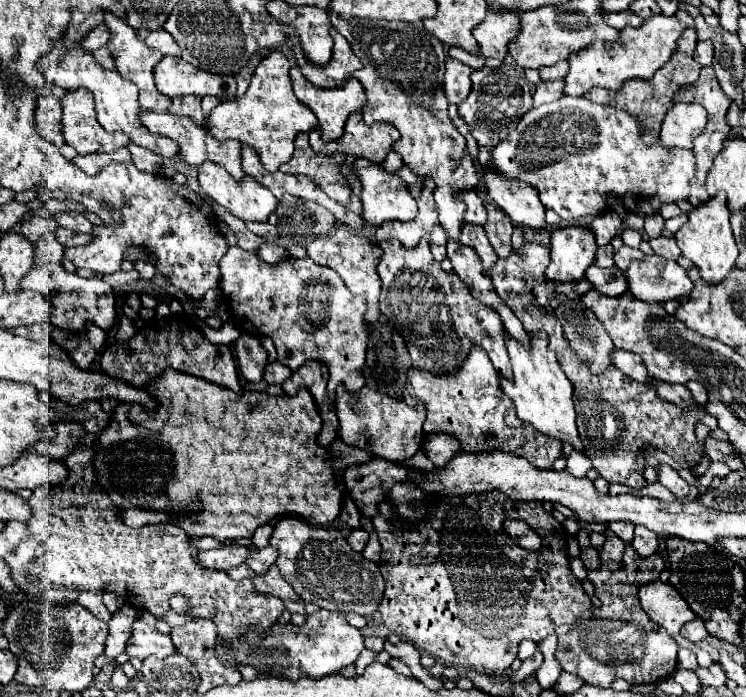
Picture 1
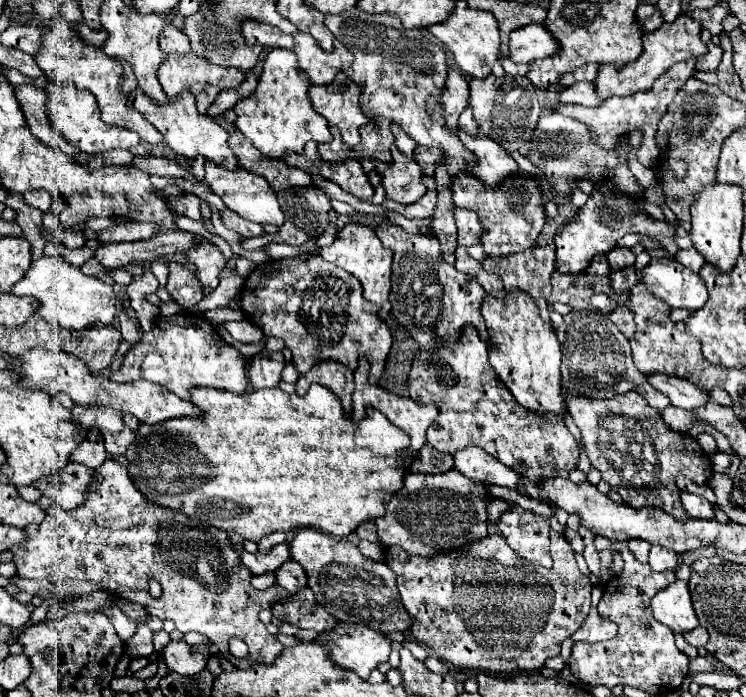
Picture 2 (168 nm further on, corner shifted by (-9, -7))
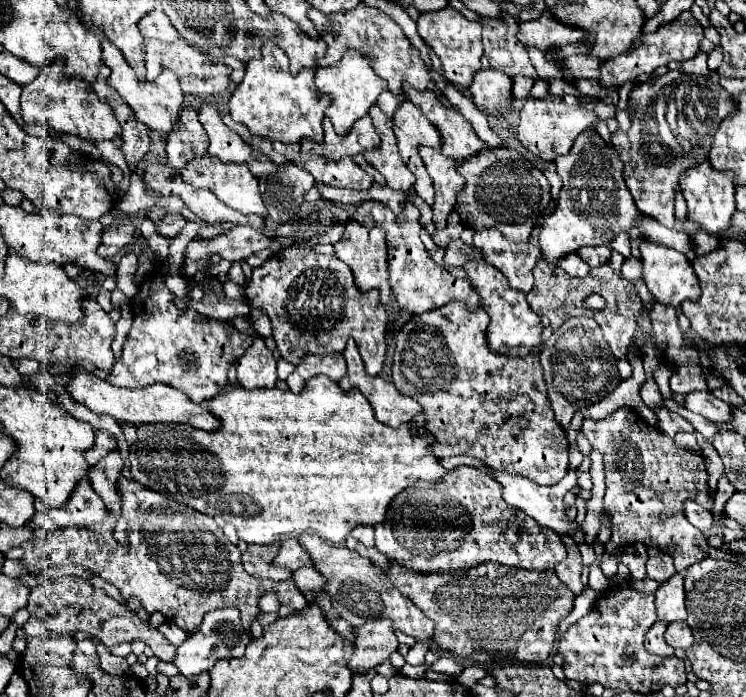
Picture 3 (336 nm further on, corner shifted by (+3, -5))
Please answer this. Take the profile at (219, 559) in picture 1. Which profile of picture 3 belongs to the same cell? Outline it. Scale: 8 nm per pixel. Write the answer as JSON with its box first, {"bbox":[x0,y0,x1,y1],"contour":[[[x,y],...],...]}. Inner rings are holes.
{"bbox":[274,538,312,570],"contour":[[[290,538],[290,540],[282,542],[282,548],[280,548],[278,556],[274,558],[274,564],[282,566],[282,568],[298,570],[302,566],[312,566],[312,558],[308,558],[308,550],[304,550],[304,546],[300,546],[300,542],[296,538]]]}

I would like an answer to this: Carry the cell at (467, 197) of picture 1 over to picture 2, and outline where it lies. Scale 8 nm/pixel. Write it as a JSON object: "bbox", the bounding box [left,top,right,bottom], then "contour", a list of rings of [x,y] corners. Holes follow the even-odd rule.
{"bbox":[454,208,484,246],"contour":[[[454,208],[454,220],[458,226],[458,244],[460,246],[472,246],[480,242],[480,236],[484,234],[484,224],[476,216],[476,212],[470,212],[466,208]]]}

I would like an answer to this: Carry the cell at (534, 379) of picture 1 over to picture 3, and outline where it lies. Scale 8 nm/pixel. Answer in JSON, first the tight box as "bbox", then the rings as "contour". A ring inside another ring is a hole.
{"bbox":[464,260,540,356],"contour":[[[468,260],[464,264],[464,270],[474,286],[474,290],[480,294],[482,308],[490,316],[490,326],[488,326],[488,342],[494,352],[508,354],[508,356],[528,356],[534,352],[536,346],[540,346],[540,316],[532,312],[532,308],[526,302],[526,296],[520,294],[520,290],[512,290],[504,274],[496,270],[496,266],[484,262],[484,260]]]}

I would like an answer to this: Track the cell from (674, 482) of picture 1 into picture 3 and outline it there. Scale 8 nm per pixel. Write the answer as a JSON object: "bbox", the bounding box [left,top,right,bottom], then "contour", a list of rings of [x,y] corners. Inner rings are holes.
{"bbox":[684,500,714,532],"contour":[[[688,500],[688,502],[684,504],[684,514],[686,514],[688,522],[690,522],[692,526],[696,526],[698,530],[702,530],[702,532],[706,532],[706,530],[712,526],[712,522],[714,522],[712,512],[708,512],[706,508],[702,508],[700,504],[696,504],[696,502],[692,502],[692,500]]]}

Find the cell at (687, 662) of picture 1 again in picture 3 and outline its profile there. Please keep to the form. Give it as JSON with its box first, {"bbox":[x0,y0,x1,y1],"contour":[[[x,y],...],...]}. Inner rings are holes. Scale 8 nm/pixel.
{"bbox":[644,622,674,656],"contour":[[[656,622],[649,629],[644,641],[645,649],[648,652],[652,652],[656,656],[672,656],[674,654],[674,650],[670,646],[666,646],[666,642],[664,642],[664,630],[666,630],[664,622]]]}

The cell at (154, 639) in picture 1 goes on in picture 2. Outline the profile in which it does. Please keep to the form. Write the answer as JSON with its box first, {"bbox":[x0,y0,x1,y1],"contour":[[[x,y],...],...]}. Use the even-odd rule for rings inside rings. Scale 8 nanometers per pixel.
{"bbox":[162,640,210,676],"contour":[[[170,640],[168,646],[162,650],[162,658],[164,658],[168,670],[192,676],[206,668],[210,652],[206,646],[190,646],[184,640],[180,640],[180,642]]]}

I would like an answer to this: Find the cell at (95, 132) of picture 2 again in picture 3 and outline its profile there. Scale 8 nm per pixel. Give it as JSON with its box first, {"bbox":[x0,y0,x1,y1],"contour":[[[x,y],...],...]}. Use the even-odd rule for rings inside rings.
{"bbox":[20,58,120,142],"contour":[[[56,58],[52,66],[42,68],[42,72],[30,82],[22,86],[20,96],[20,110],[22,118],[28,124],[46,124],[54,130],[80,136],[88,142],[100,140],[114,140],[120,134],[120,124],[114,118],[110,104],[102,102],[94,90],[86,84],[84,78],[74,74],[64,74],[64,58]]]}

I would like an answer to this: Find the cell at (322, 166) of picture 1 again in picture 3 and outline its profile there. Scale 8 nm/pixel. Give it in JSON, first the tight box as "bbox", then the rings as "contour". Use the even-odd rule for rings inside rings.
{"bbox":[338,158,374,190],"contour":[[[352,158],[338,160],[338,188],[368,190],[374,184],[374,178],[368,176]]]}

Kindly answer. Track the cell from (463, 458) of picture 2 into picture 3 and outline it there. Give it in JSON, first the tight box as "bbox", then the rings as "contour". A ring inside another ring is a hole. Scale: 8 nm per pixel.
{"bbox":[494,470,586,544],"contour":[[[494,470],[494,480],[502,484],[502,498],[510,504],[516,506],[520,510],[524,510],[528,516],[532,516],[540,526],[546,526],[550,530],[554,530],[558,536],[570,536],[576,544],[582,544],[586,538],[584,528],[578,524],[578,520],[570,520],[564,512],[564,494],[576,486],[576,472],[568,472],[558,484],[554,486],[540,486],[536,482],[530,482],[528,478],[522,476],[512,476],[512,474],[502,474],[498,470]]]}

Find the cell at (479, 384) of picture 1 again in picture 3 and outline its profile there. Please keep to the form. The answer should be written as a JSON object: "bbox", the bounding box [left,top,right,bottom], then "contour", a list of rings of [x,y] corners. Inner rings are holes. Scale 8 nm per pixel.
{"bbox":[392,302,568,486],"contour":[[[450,302],[442,308],[410,316],[396,332],[392,380],[404,396],[420,402],[426,416],[426,430],[436,436],[432,452],[438,458],[470,454],[494,470],[522,474],[536,484],[552,486],[568,472],[568,440],[562,426],[554,420],[554,412],[548,402],[540,354],[526,358],[492,354],[488,350],[488,342],[484,342],[486,328],[488,314],[484,314],[484,308],[468,310],[462,302]]]}

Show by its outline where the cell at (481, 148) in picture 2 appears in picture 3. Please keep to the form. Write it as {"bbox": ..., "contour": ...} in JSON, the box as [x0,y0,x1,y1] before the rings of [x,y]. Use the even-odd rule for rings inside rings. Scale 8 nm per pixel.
{"bbox":[404,86,486,162],"contour":[[[408,86],[404,92],[408,100],[418,106],[422,114],[438,128],[442,136],[440,150],[444,156],[464,162],[486,148],[486,144],[476,136],[472,124],[456,108],[446,108],[432,90],[412,90]]]}

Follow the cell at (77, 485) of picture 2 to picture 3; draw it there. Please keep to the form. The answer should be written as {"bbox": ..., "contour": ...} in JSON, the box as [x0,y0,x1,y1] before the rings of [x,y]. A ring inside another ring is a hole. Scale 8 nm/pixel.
{"bbox":[45,482,116,540],"contour":[[[80,482],[63,508],[45,508],[50,519],[60,528],[93,527],[99,531],[94,537],[108,540],[116,519],[106,512],[102,498],[92,490],[90,482]],[[68,510],[68,512],[66,512]],[[89,522],[89,523],[88,523]]]}

